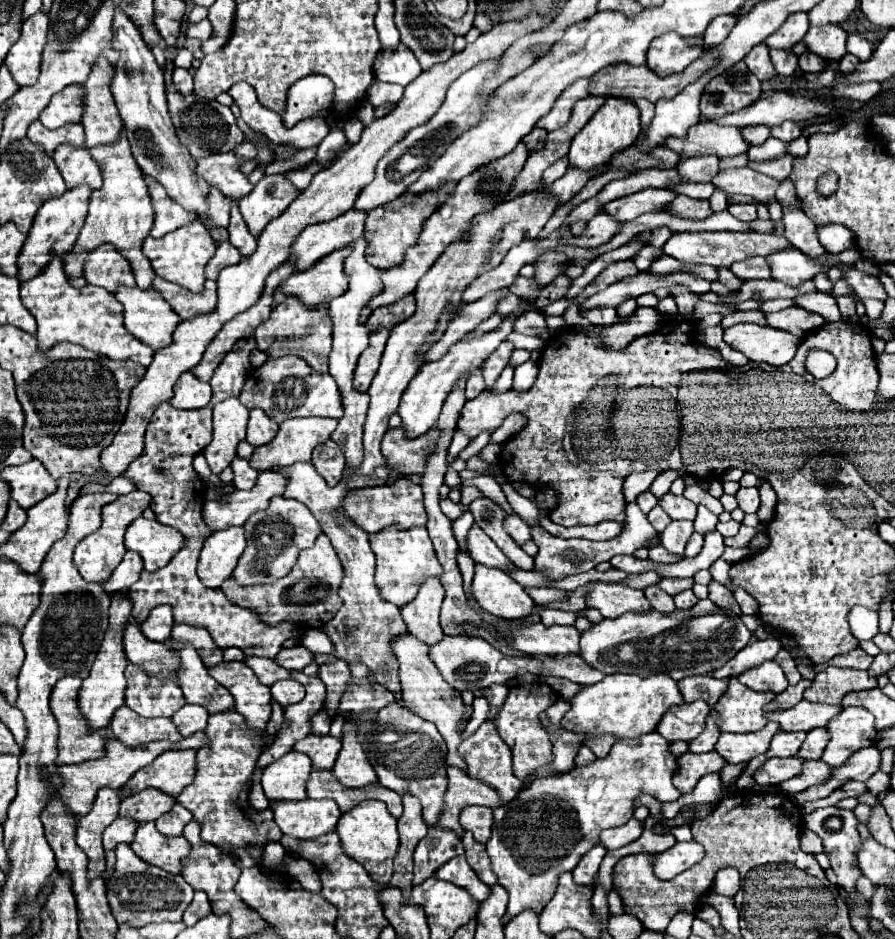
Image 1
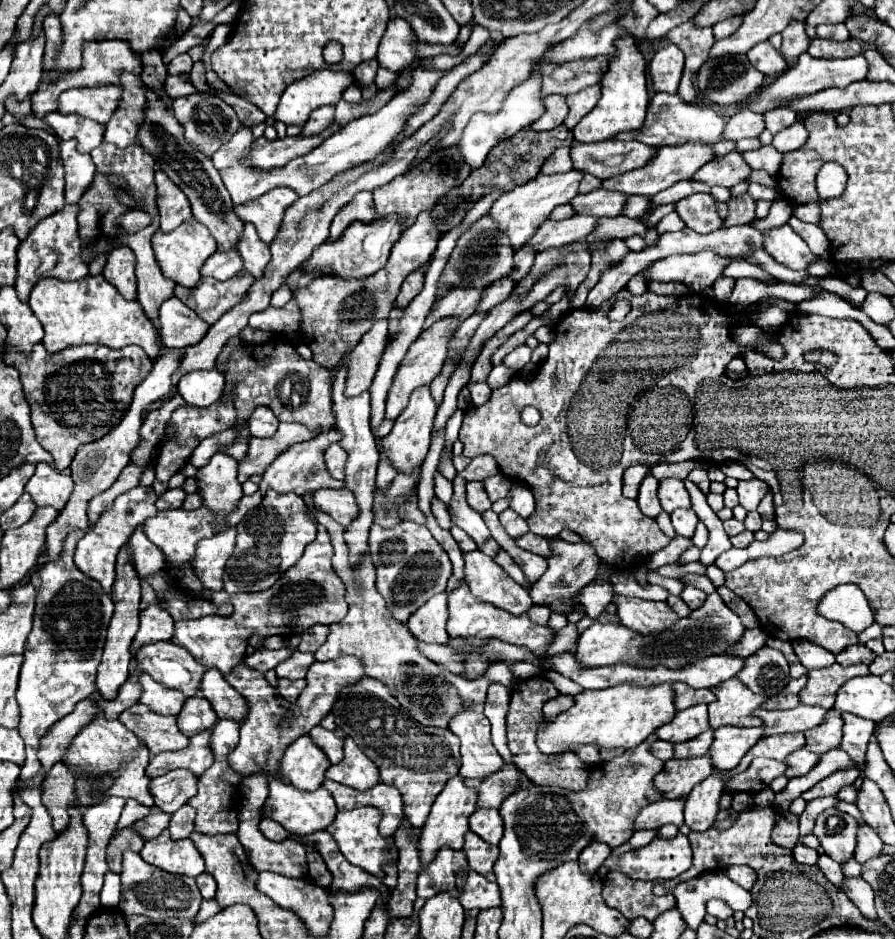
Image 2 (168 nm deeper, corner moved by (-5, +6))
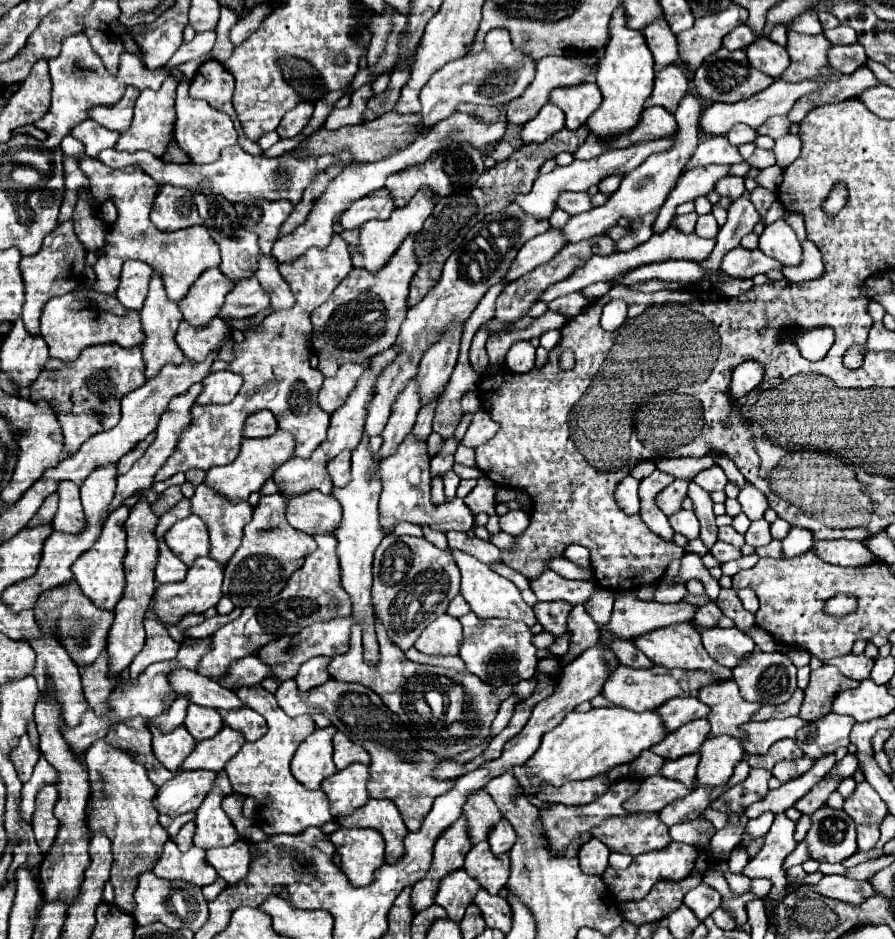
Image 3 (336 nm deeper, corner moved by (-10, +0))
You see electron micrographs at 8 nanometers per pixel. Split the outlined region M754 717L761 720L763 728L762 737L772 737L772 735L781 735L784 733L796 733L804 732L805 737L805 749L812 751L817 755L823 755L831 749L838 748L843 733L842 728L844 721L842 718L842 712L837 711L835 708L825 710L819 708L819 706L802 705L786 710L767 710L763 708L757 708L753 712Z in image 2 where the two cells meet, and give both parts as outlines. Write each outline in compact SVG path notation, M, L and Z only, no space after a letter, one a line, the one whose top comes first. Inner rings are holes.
M802 705L786 710L767 710L757 708L754 717L761 720L763 728L762 737L772 737L784 733L806 732L822 724L828 710L819 706Z
M835 708L828 709L822 724L804 732L805 749L817 755L823 755L831 749L838 748L843 738L843 725L842 712L837 711Z

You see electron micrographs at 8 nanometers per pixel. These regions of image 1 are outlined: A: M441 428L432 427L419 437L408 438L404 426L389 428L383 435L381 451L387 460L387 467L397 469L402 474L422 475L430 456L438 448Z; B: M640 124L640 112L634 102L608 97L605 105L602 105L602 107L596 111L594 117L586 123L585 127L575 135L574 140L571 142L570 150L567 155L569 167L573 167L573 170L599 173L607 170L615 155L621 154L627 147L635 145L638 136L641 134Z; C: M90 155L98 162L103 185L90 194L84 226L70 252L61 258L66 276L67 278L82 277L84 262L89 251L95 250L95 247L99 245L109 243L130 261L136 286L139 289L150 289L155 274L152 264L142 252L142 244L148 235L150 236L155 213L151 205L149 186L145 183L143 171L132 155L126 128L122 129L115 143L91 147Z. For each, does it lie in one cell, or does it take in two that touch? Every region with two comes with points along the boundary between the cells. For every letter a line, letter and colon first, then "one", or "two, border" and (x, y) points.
A: one
B: one
C: one

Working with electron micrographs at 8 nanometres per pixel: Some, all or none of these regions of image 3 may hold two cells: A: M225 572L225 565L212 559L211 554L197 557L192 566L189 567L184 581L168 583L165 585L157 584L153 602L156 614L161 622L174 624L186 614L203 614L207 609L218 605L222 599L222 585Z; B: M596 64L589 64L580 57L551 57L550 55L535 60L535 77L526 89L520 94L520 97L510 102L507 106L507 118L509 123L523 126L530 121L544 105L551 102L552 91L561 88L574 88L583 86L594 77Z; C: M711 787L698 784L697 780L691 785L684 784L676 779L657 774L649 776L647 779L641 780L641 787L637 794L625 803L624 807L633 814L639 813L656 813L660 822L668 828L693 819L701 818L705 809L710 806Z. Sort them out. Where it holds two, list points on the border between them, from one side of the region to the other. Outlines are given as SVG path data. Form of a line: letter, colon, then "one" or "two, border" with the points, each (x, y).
A: one
B: one
C: two, border (699, 784), (689, 794), (676, 798), (666, 804), (658, 813)

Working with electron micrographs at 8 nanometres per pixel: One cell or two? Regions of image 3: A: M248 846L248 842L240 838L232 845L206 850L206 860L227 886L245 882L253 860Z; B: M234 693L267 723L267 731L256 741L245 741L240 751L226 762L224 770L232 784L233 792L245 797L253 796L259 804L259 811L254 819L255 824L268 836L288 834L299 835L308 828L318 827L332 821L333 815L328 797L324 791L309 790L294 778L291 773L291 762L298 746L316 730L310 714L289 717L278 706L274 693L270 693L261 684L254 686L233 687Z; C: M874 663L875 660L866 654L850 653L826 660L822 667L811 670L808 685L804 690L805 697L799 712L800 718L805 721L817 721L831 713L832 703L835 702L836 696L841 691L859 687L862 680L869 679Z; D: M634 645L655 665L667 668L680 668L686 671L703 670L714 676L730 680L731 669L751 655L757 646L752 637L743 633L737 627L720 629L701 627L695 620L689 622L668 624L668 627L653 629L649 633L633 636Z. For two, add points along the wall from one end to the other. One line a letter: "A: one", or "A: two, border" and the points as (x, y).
A: one
B: one
C: two, border (825, 664), (834, 665), (849, 678), (857, 679), (860, 682)
D: two, border (689, 622), (698, 632), (704, 649), (721, 665), (726, 666), (730, 670)

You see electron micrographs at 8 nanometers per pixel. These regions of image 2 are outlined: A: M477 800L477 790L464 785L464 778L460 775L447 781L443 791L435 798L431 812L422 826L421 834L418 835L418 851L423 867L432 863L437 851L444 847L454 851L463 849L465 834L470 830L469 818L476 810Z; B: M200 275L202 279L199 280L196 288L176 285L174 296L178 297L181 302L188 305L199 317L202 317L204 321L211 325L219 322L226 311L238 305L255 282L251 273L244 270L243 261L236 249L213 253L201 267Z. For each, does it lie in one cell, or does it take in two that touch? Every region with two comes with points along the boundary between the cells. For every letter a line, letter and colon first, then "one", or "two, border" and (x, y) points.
A: one
B: two, border (243, 270), (225, 280), (216, 280), (210, 276), (202, 278)

